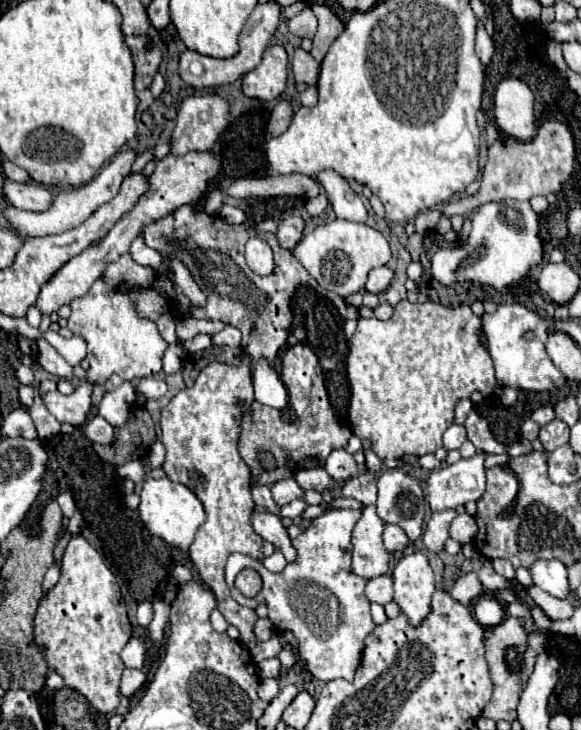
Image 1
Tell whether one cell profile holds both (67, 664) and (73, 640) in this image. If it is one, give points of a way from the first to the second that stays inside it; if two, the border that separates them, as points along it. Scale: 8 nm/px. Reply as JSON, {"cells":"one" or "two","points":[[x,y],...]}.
{"cells":"one","points":[[71,652]]}

